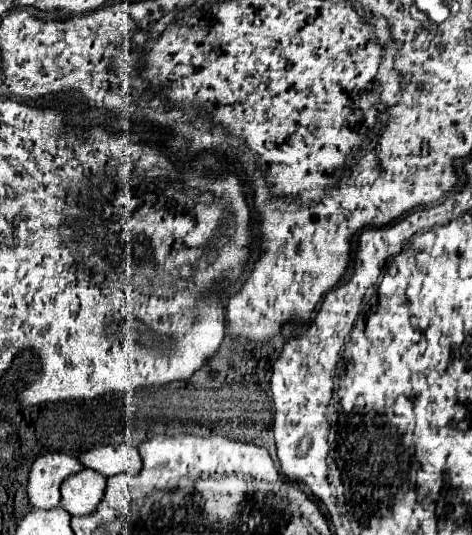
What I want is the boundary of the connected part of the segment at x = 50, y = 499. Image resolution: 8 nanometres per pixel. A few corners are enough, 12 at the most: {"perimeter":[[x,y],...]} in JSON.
{"perimeter":[[65,453],[39,457],[29,473],[29,501],[59,505],[61,483],[83,471]]}

